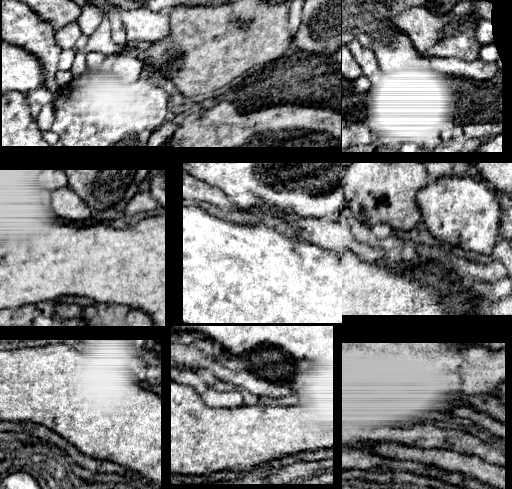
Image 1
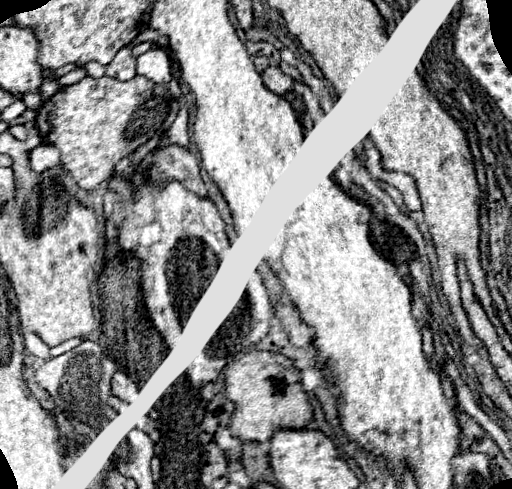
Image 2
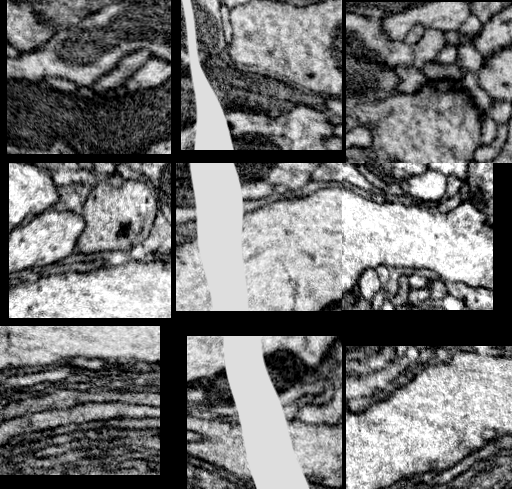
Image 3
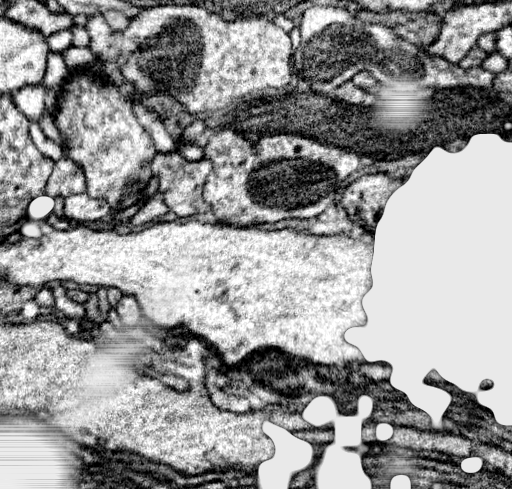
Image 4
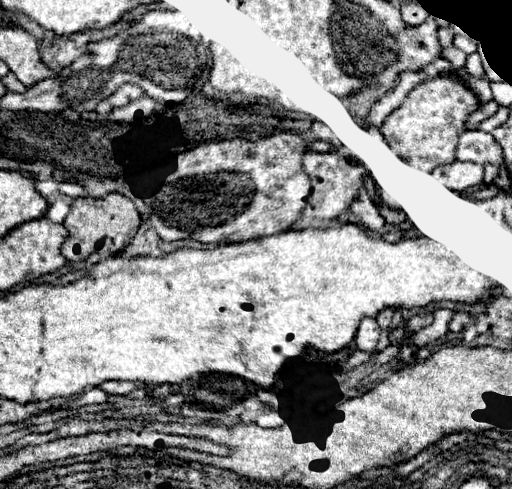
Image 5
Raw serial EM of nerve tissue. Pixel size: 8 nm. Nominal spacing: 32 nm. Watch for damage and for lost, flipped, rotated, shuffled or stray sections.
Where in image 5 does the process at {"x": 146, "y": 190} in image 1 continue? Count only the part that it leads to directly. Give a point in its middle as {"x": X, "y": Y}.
{"x": 363, "y": 209}

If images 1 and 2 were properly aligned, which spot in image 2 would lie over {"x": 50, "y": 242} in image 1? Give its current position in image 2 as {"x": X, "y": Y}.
{"x": 181, "y": 29}

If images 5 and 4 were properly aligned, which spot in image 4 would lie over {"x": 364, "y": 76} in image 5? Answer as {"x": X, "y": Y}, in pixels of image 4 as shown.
{"x": 168, "y": 92}

